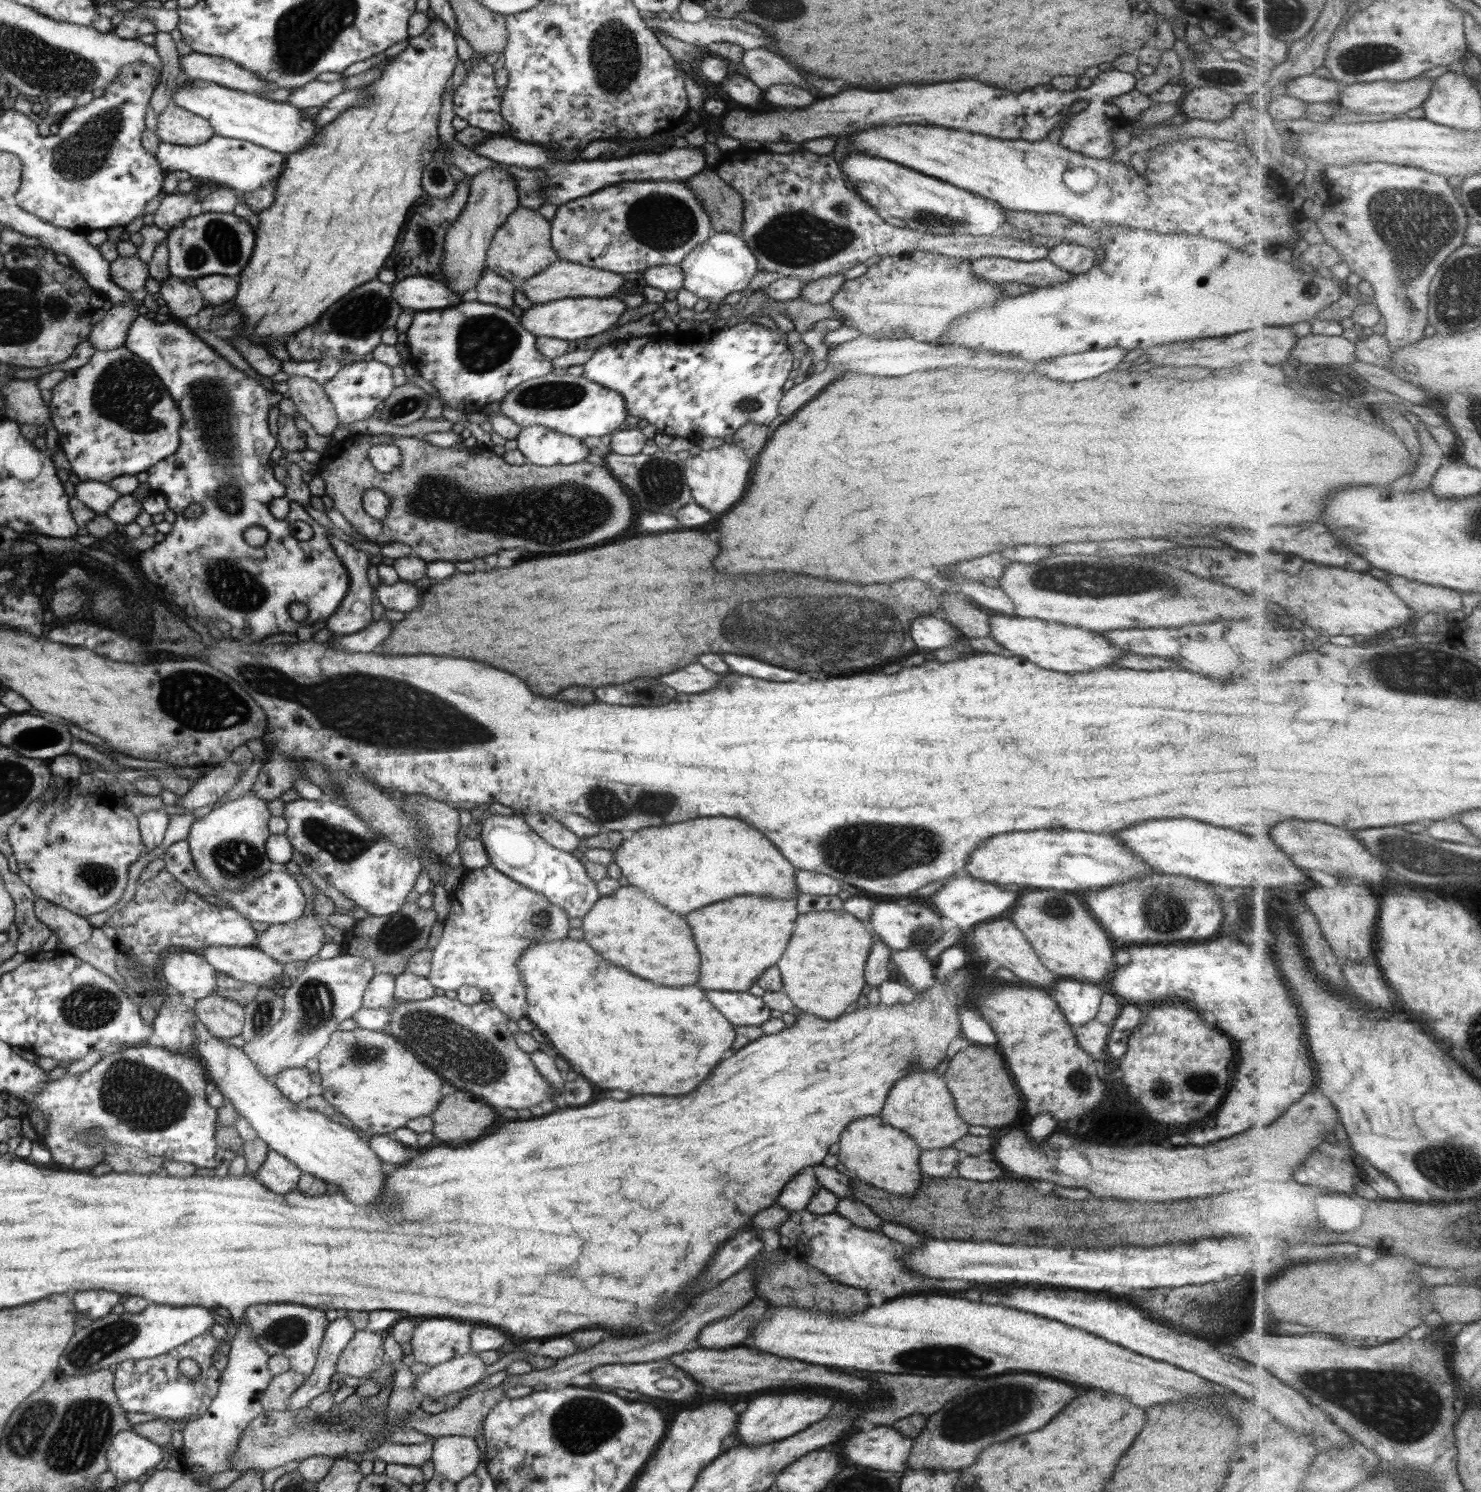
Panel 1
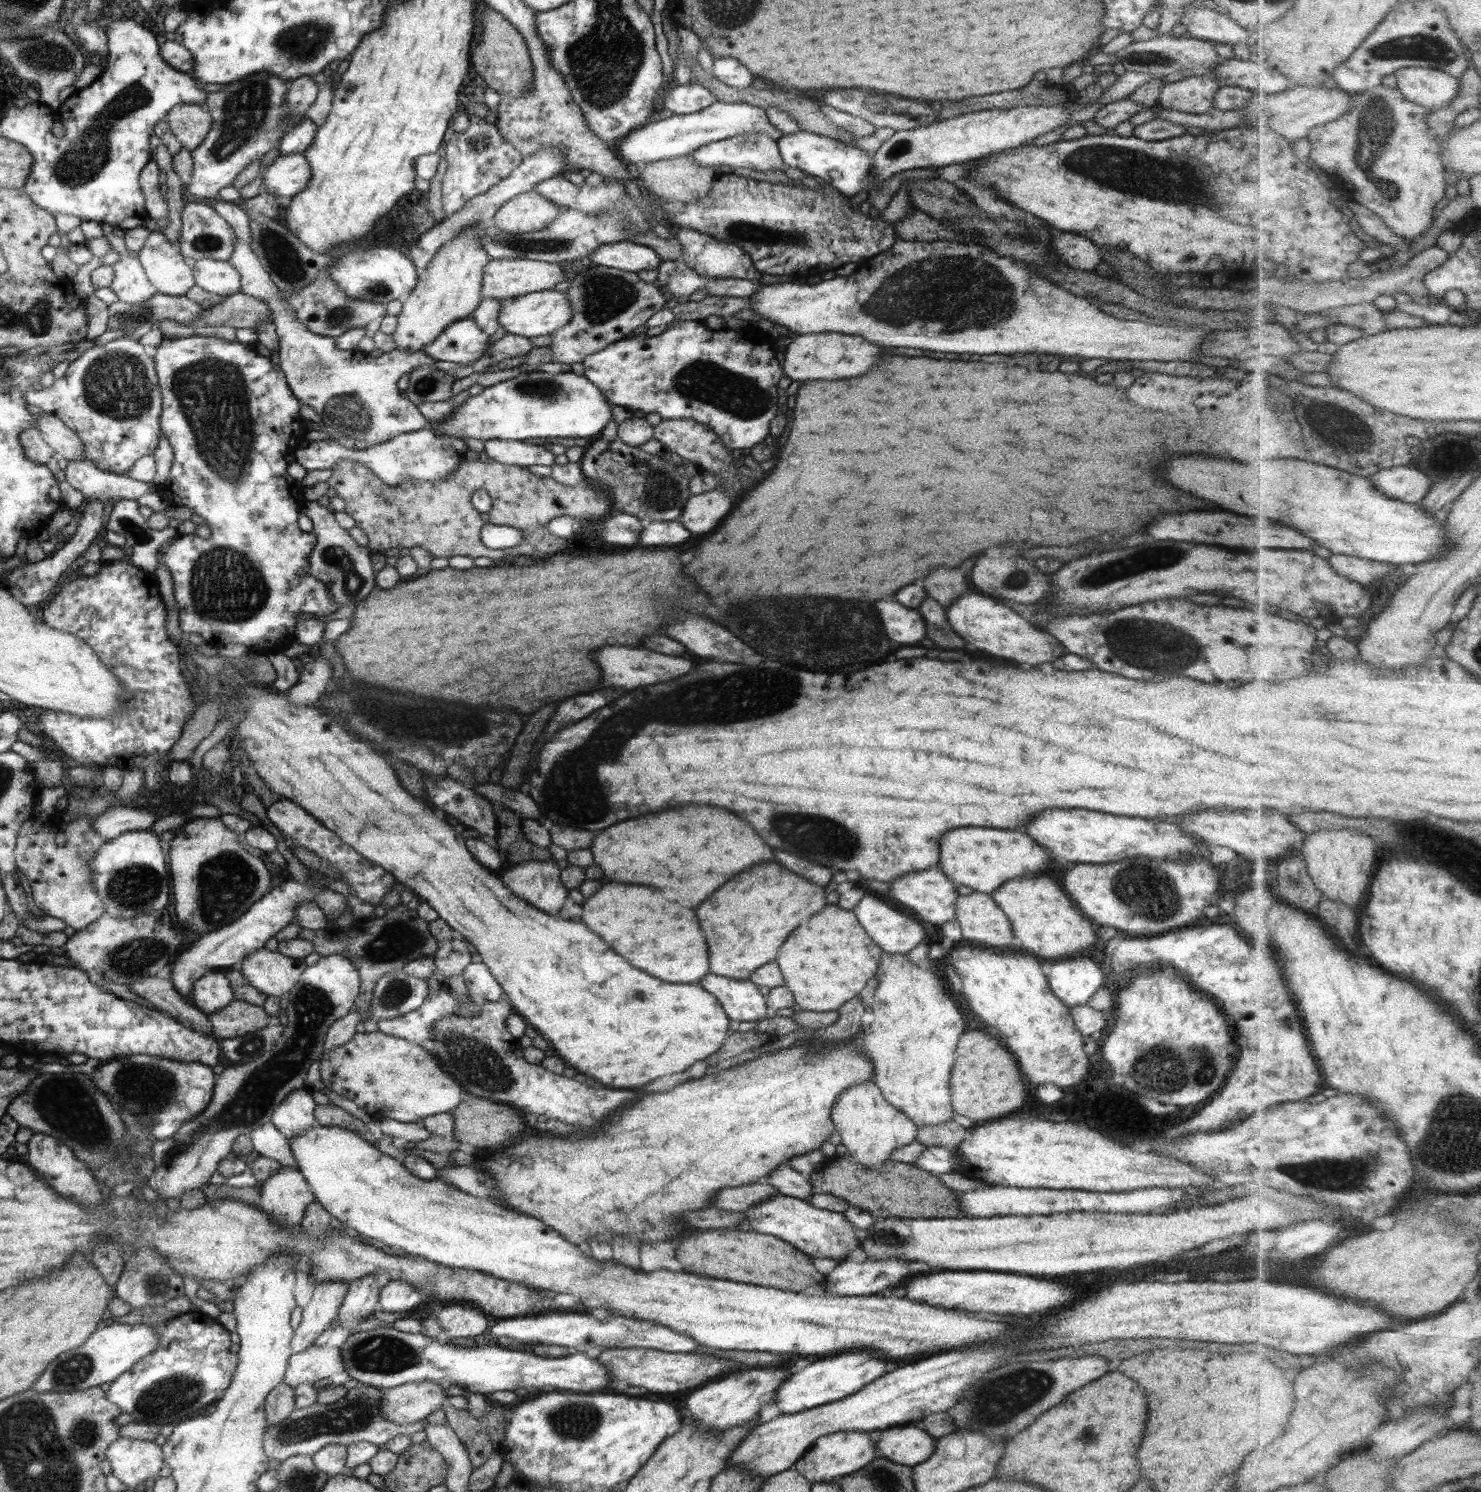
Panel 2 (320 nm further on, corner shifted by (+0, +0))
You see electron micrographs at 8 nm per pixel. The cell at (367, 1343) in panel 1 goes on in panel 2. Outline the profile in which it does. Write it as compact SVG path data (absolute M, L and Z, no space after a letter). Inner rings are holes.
M312 1346L304 1352L292 1356L292 1368L288 1368L288 1376L283 1384L297 1388L303 1383L315 1383L332 1375L347 1372L347 1366L342 1359L343 1350Z

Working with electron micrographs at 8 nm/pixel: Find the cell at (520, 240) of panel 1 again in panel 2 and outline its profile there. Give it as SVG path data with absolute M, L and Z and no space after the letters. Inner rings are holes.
M528 191L503 204L493 221L503 231L527 233L546 228L560 213L556 203L536 191Z

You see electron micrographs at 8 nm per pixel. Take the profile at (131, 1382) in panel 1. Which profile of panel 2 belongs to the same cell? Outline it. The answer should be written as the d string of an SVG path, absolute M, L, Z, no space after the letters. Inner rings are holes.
M197 1309L182 1313L170 1321L156 1318L155 1326L160 1332L160 1344L155 1352L142 1358L131 1371L124 1372L124 1375L114 1380L108 1388L107 1396L136 1422L163 1426L193 1420L198 1416L196 1410L204 1408L206 1404L212 1407L231 1387L239 1365L239 1356L230 1352L230 1332L224 1326L220 1326L214 1318Z

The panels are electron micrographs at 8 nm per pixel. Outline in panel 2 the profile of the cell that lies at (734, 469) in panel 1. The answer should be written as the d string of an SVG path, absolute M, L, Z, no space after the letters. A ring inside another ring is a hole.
M711 489L700 495L693 495L686 501L678 520L691 534L702 534L714 530L720 520L730 512L732 500L720 490Z

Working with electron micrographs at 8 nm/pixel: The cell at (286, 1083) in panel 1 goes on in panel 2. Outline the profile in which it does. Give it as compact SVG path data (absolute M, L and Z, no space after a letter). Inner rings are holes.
M309 1088L293 1090L287 1099L275 1107L271 1123L290 1140L296 1134L314 1127L316 1102L310 1096Z

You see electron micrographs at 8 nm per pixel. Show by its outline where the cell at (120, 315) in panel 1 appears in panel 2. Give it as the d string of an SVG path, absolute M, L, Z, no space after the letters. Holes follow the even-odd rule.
M127 251L113 264L114 280L109 286L122 302L141 303L148 300L157 290L149 281L137 253Z

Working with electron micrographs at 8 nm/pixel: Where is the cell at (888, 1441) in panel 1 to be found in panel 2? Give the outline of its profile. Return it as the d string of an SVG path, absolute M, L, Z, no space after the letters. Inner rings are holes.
M912 1424L884 1429L874 1446L878 1456L914 1467L932 1456L936 1442L922 1426Z

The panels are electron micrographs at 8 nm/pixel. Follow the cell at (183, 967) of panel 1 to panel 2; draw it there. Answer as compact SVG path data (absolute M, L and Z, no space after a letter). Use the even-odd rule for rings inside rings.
M208 971L192 986L192 1000L200 1010L212 1013L227 1007L235 999L235 991L223 973Z

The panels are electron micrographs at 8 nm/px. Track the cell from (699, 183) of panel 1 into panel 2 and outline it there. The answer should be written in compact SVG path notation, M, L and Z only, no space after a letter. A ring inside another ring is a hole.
M689 156L654 161L642 166L646 170L642 170L638 174L638 180L645 192L669 201L680 201L681 203L689 203L704 198L711 191L712 181L716 174L714 167L702 166Z

